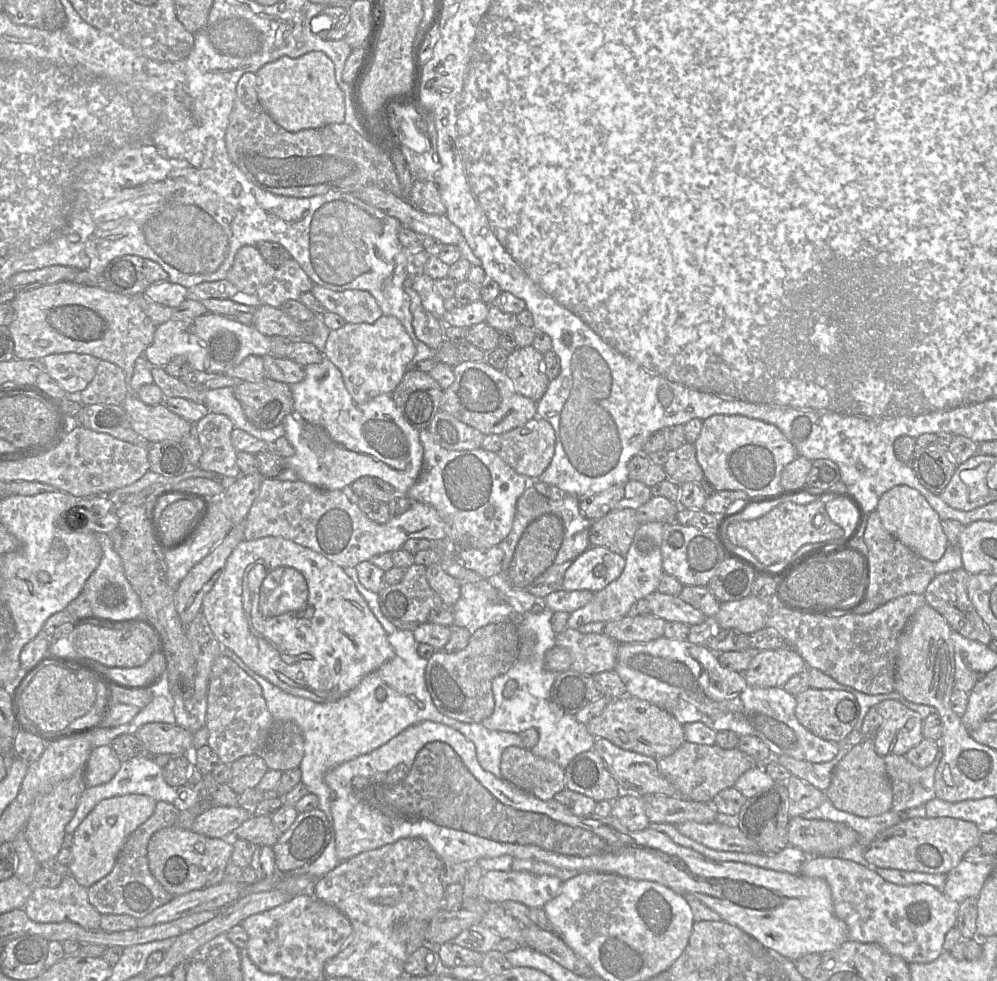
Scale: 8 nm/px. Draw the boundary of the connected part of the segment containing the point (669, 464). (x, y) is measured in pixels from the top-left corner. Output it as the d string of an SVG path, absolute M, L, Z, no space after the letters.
M685 442L680 447L668 450L668 458L663 466L666 477L677 484L700 482L704 473L697 462L693 444Z

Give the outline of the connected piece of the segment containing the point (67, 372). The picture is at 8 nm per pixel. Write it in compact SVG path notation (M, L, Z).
M60 353L48 355L42 362L68 396L77 397L94 378L100 359L88 354Z

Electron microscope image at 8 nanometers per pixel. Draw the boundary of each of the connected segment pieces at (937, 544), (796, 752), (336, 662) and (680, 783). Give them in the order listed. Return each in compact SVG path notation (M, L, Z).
M905 485L894 486L881 495L875 511L884 528L922 558L935 563L943 556L948 541L941 520L917 490Z
M661 636L648 642L631 642L619 644L615 669L621 680L626 685L627 695L636 697L641 700L650 702L657 707L671 714L681 725L688 723L700 722L708 726L715 732L731 731L738 736L755 736L759 738L768 747L772 754L772 758L776 756L789 756L797 760L804 760L812 763L824 763L832 760L840 751L840 744L824 740L803 727L795 716L796 698L787 693L782 687L780 688L755 688L747 684L743 674L723 667L718 659L717 654L711 651L705 645L696 645L686 640L671 639Z
M267 536L252 541L243 540L240 542L228 557L225 567L213 588L204 596L202 613L217 640L235 652L251 670L288 694L307 698L318 703L334 702L344 697L365 676L377 670L395 656L394 649L388 641L388 634L343 568L322 554L282 537Z
M687 741L671 755L658 759L657 763L678 796L702 803L711 803L715 795L734 786L743 773L756 766L755 762L737 747L722 749L717 744L703 745Z

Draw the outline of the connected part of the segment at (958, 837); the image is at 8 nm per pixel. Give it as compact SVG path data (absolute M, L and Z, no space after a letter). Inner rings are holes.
M907 818L880 832L864 849L863 855L867 862L878 868L947 875L969 849L979 846L980 836L974 823L961 819Z

